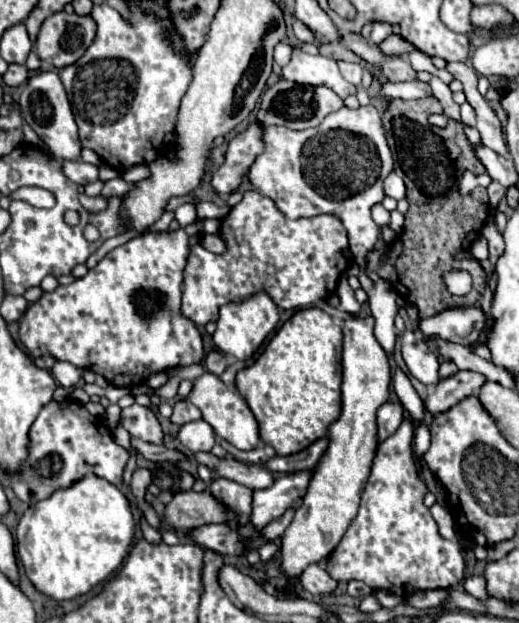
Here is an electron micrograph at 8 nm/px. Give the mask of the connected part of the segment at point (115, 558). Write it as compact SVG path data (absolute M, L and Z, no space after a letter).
M86 475L24 511L16 531L18 555L38 591L58 601L74 599L120 567L130 551L134 529L126 495L110 481Z

